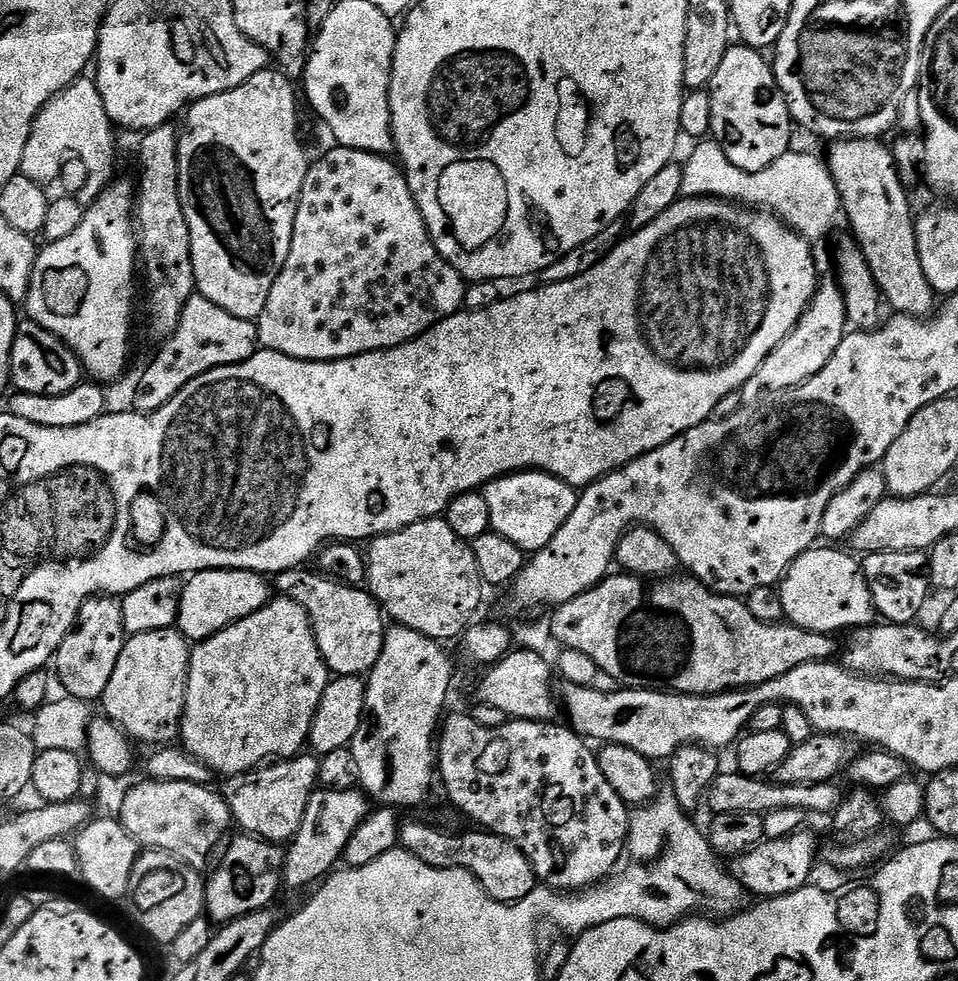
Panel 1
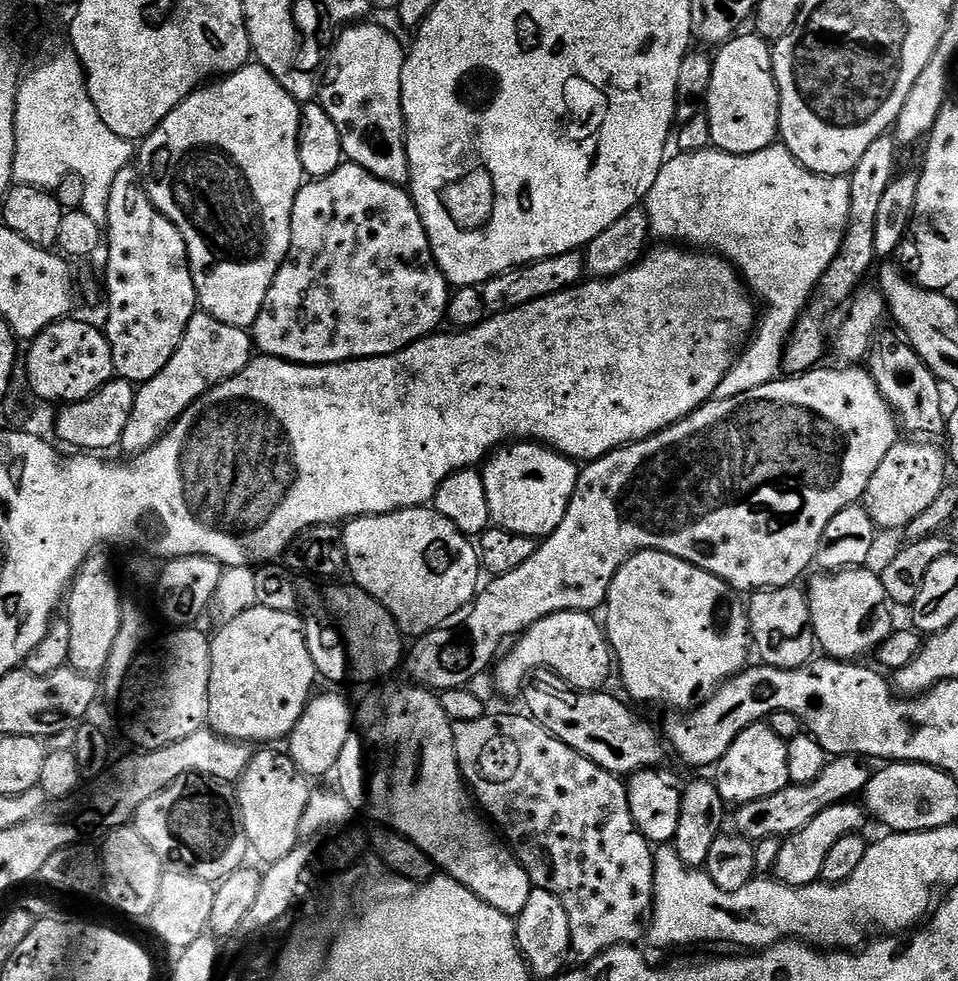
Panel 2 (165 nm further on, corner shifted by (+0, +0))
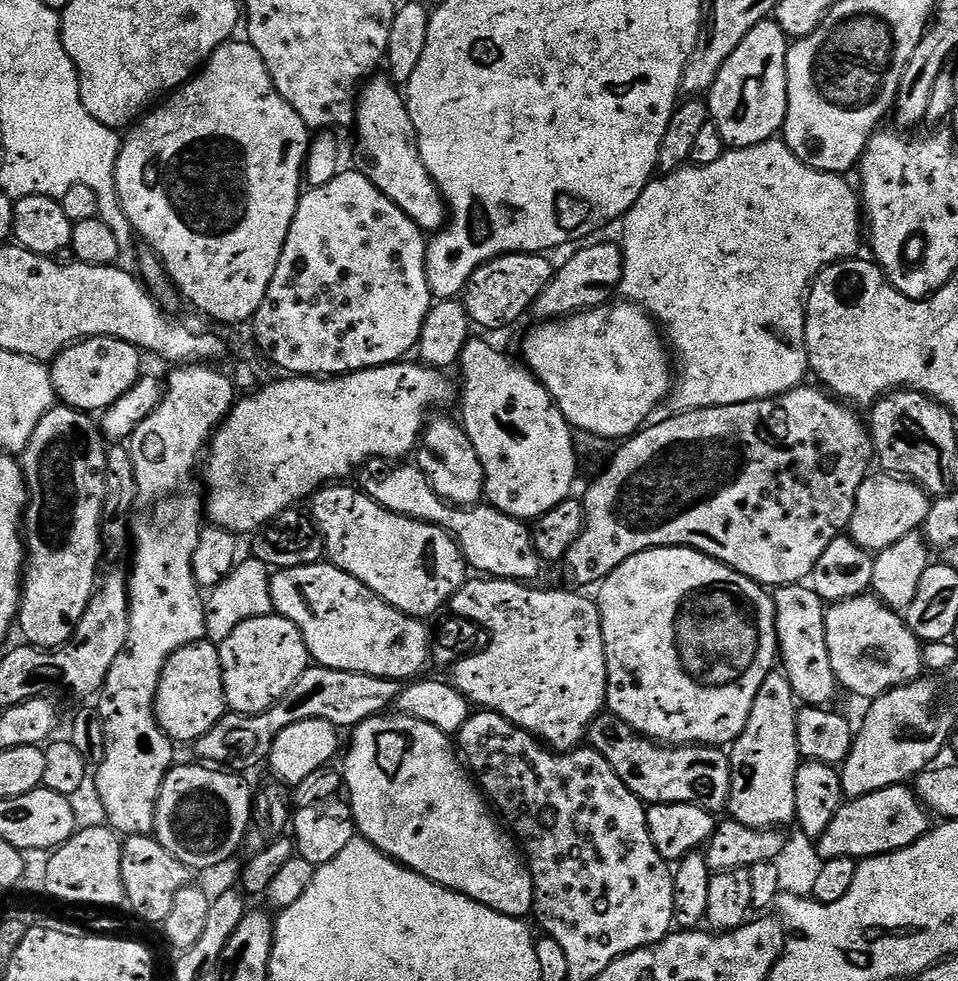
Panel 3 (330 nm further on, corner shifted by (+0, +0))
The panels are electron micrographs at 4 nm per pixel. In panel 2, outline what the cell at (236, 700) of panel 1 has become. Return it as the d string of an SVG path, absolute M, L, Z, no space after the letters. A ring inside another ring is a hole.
M257 606L217 628L216 636L214 632L211 637L207 727L228 740L245 740L253 746L268 746L271 740L283 741L294 730L298 718L302 718L314 695L312 687L318 681L308 640L304 637L303 619L294 612Z

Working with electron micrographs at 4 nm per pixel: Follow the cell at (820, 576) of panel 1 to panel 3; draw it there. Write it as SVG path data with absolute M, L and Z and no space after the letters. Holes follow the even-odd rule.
M875 594L855 596L849 600L837 600L824 613L826 626L826 646L830 650L830 666L834 666L837 685L856 696L875 698L897 688L899 684L909 684L922 672L922 644L907 626L905 617L895 608L887 608Z

